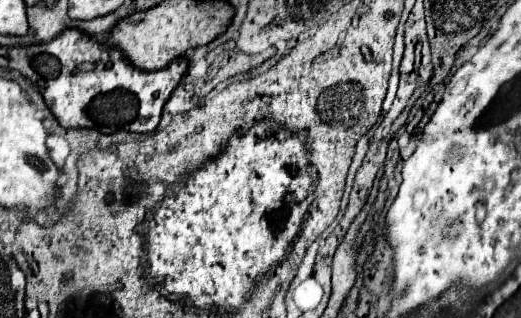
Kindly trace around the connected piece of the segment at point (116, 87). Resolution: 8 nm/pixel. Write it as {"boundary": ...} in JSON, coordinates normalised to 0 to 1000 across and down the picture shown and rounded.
{"boundary":[[[125,94],[106,126],[52,151],[52,170],[98,170],[113,189],[117,226],[109,245],[86,252],[79,296],[86,327],[125,403],[182,403],[198,421],[225,409],[294,415],[309,377],[309,346],[355,239],[363,189],[340,182],[313,220],[282,226],[259,214],[228,151],[186,132],[152,94]]]}

